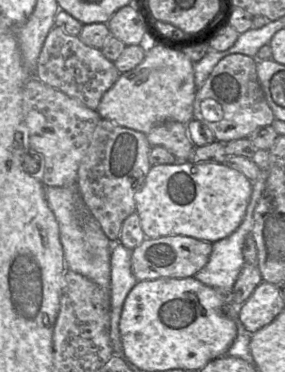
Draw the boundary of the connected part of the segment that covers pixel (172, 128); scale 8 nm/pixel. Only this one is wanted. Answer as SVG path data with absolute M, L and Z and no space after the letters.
M166 122L155 126L146 136L151 146L165 148L177 161L189 161L195 149L188 136L186 124L179 122Z

